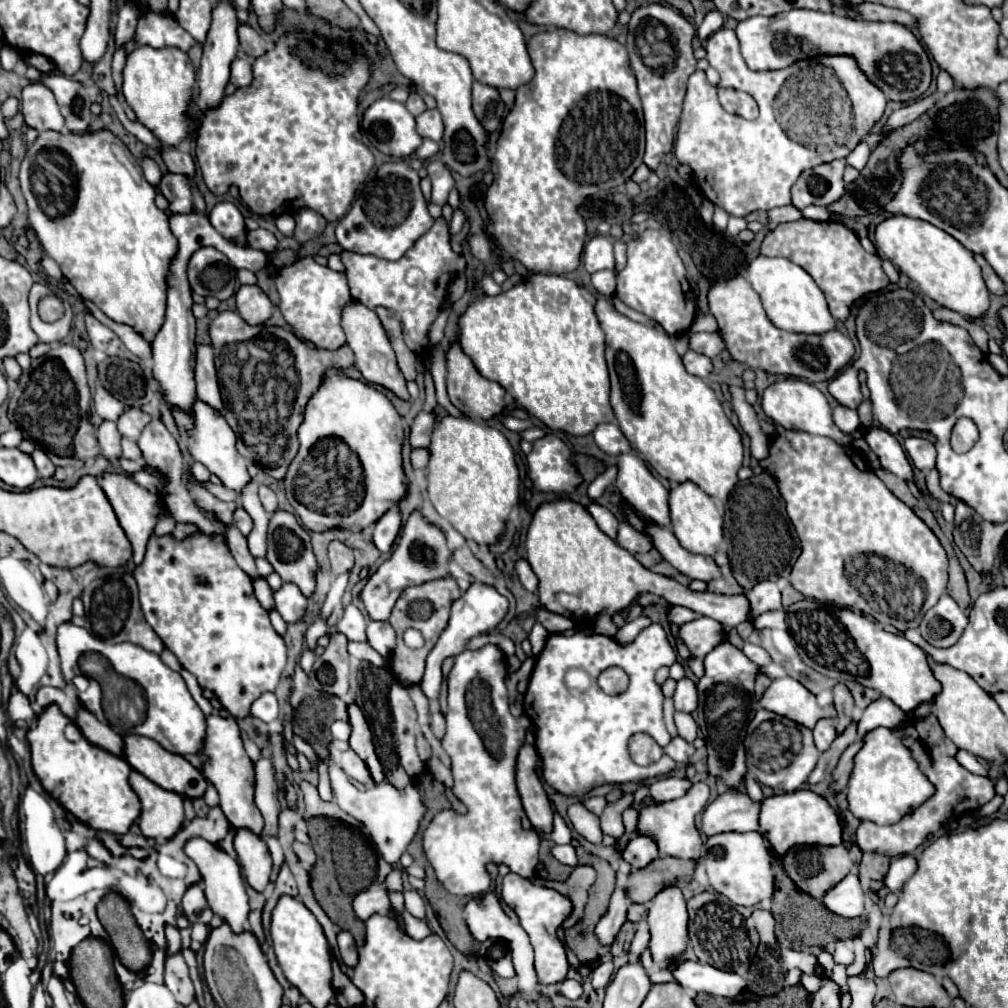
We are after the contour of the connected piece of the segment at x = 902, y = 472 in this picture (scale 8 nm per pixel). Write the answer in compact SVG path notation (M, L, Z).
M873 426L865 432L865 440L885 470L893 472L895 476L899 476L905 482L915 482L913 466L909 464L909 458L905 454L901 442L891 432L887 432L881 426Z

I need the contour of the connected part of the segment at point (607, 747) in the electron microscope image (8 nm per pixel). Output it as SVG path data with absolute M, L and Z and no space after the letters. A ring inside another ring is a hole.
M651 624L639 636L635 642L627 646L619 646L613 642L613 638L601 636L601 634L553 634L547 638L547 644L543 652L537 658L537 664L533 668L533 674L529 678L529 688L523 698L525 714L533 720L537 726L537 748L543 758L543 778L551 788L555 788L561 794L567 796L579 796L589 792L593 786L601 784L643 784L645 780L667 776L676 768L675 760L669 756L661 756L657 762L649 766L637 766L629 756L629 738L635 732L649 734L653 740L661 740L661 748L665 748L671 740L665 722L663 722L663 692L659 684L655 682L655 672L661 666L671 666L675 662L677 654L669 646L665 630L661 624ZM607 666L619 666L629 674L629 688L623 694L609 696L597 686L597 676Z

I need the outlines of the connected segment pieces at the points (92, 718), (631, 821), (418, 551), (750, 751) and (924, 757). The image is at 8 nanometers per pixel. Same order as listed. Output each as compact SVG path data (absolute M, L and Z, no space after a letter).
M79 706L77 716L75 716L75 724L79 726L83 736L91 744L95 744L95 746L99 746L99 748L103 748L115 756L123 756L123 738L117 732L113 732L111 726L99 722L93 712Z
M629 807L622 814L623 824L625 826L625 833L617 840L617 846L623 850L625 848L625 844L627 844L627 840L633 837L634 830L638 821L638 812L633 808Z
M413 512L411 518L407 520L405 528L403 528L403 536L397 542L393 554L379 566L379 570L367 580L363 592L361 592L361 600L369 612L369 616L373 620L387 620L399 594L409 588L409 586L417 586L423 584L427 580L435 580L435 578L443 578L449 576L447 574L447 562L449 562L451 550L445 542L443 532L433 526L423 522L423 516L419 512Z
M757 710L753 720L749 722L745 736L745 750L749 774L759 784L769 788L781 788L785 792L799 790L801 784L807 782L819 758L819 750L813 744L809 728L769 710Z
M929 714L925 718L905 718L899 728L893 728L893 734L903 742L905 748L911 750L913 760L919 764L919 770L927 776L927 780L935 786L935 794L927 798L921 806L913 808L909 814L905 814L899 822L889 824L889 826L879 826L875 822L863 820L855 832L857 844L861 846L863 852L877 852L877 854L887 854L891 858L911 854L917 846L921 846L929 834L943 834L945 826L955 822L959 816L981 808L995 796L995 788L989 778L977 776L969 770L965 770L955 754L957 748L947 740L943 734L943 728L939 728L939 722L935 720L935 714Z

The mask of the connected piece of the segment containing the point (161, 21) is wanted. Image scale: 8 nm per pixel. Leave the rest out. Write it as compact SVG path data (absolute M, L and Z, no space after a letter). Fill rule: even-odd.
M147 9L140 10L135 38L139 44L147 44L153 48L177 46L185 52L195 44L195 40L191 40L191 36L183 32L173 14L155 14Z

